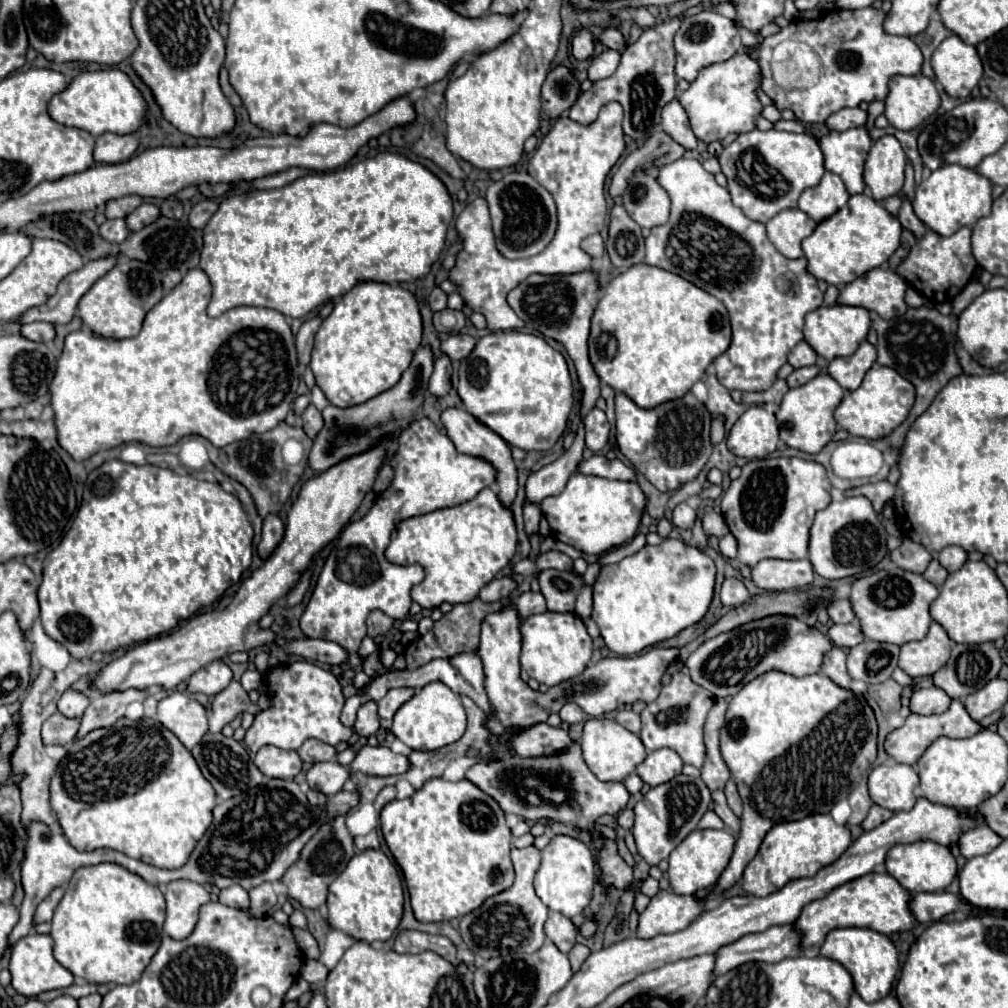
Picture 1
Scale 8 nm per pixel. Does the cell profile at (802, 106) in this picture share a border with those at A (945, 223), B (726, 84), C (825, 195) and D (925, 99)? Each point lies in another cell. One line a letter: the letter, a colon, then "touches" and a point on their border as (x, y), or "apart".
A: apart
B: touches (759, 70)
C: apart
D: touches (898, 74)

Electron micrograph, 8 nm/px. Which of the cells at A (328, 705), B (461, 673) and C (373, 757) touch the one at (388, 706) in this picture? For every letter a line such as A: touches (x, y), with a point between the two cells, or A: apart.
A: apart
B: touches (396, 687)
C: apart

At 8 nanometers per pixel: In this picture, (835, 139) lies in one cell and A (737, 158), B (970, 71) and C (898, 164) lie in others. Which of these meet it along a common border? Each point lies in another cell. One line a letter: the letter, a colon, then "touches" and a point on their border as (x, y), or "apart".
A: touches (822, 151)
B: apart
C: touches (864, 164)

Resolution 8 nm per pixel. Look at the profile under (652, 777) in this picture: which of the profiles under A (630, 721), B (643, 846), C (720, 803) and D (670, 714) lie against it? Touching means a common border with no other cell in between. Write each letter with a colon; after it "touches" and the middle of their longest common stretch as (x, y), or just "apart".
A: apart
B: touches (667, 781)
C: apart
D: touches (673, 750)

